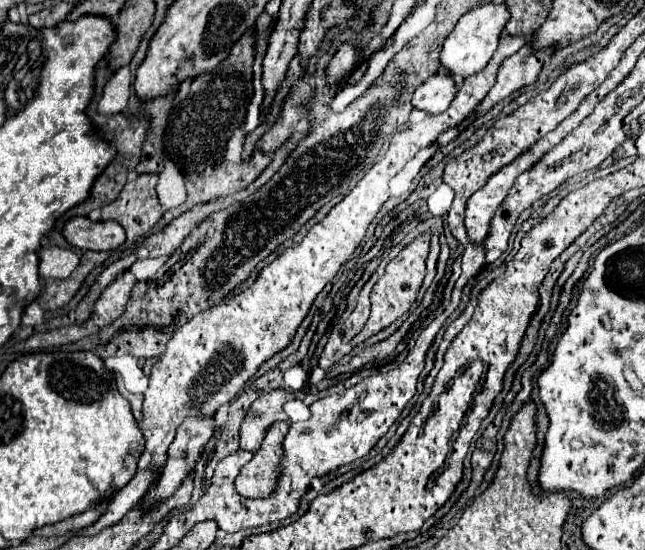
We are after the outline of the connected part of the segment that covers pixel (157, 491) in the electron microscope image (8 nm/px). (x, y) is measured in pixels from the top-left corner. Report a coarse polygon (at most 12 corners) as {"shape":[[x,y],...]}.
{"shape":[[214,417],[186,419],[154,487],[172,495],[210,441]]}

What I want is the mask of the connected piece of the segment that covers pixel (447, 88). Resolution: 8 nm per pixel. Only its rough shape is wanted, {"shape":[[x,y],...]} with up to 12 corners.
{"shape":[[436,73],[412,95],[412,107],[438,115],[450,107],[456,83]]}

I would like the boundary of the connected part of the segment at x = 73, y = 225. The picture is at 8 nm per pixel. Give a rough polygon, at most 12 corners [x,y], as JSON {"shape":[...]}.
{"shape":[[72,217],[62,235],[88,251],[116,249],[124,229],[114,221]]}

